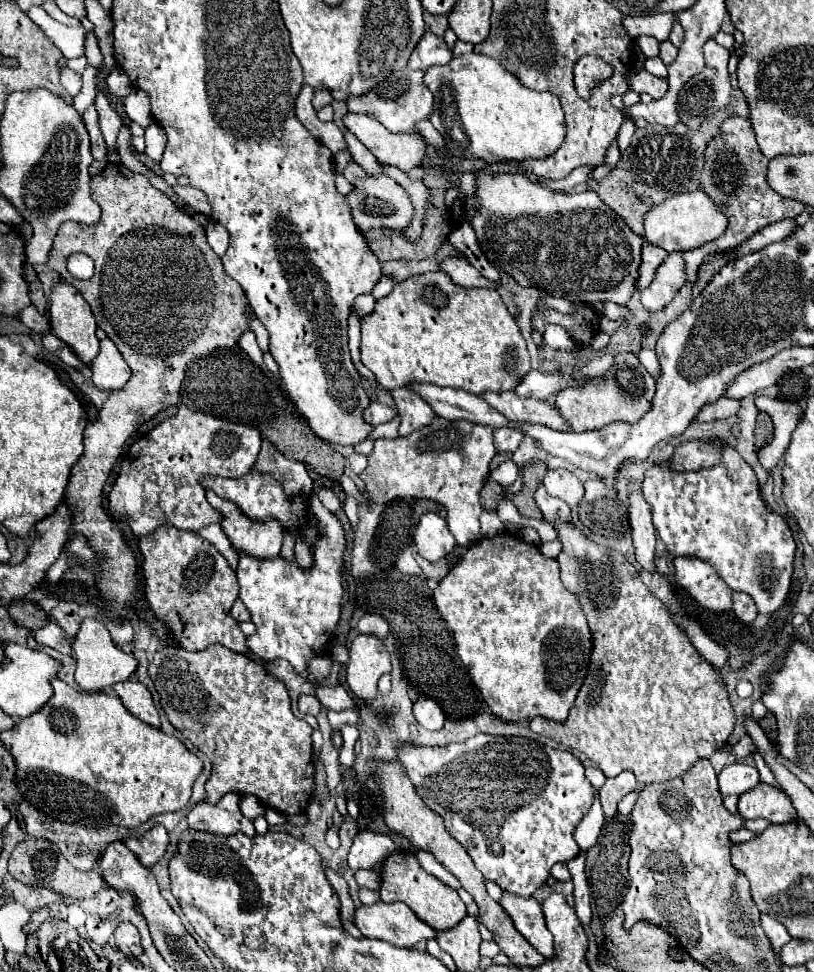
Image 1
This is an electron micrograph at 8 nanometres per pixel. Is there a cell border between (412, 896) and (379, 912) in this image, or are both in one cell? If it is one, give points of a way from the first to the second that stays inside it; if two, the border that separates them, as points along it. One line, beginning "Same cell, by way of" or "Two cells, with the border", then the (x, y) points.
Two cells, with the border (380, 901), (386, 903), (402, 902), (406, 904), (423, 922), (426, 922), (436, 931)

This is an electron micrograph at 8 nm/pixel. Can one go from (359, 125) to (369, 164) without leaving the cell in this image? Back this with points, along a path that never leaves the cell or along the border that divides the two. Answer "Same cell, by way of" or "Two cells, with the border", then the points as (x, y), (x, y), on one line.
Two cells, with the border (346, 130), (353, 133), (357, 140), (362, 142), (382, 164)

